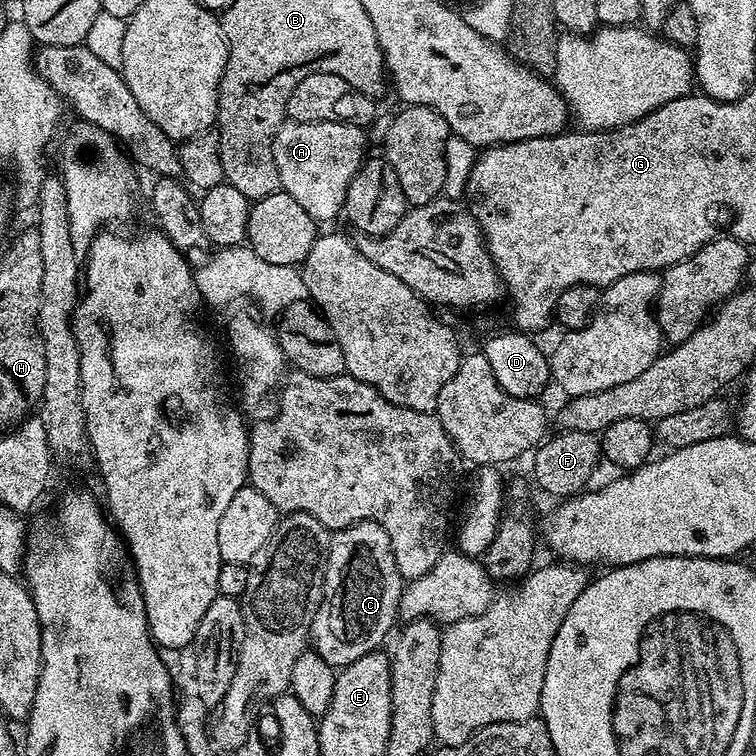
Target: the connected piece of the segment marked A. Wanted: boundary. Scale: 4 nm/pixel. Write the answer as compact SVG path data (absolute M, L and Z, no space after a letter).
M285 119L272 143L282 191L290 194L312 220L323 222L339 217L344 211L346 190L365 159L364 148L361 125Z

